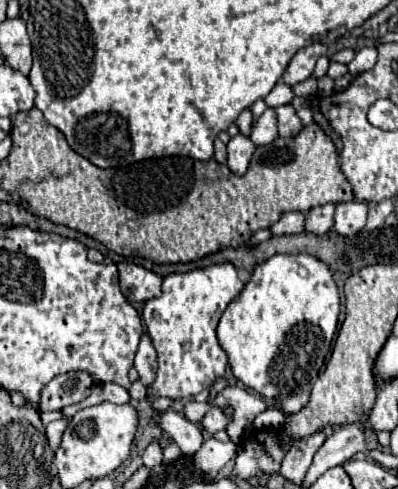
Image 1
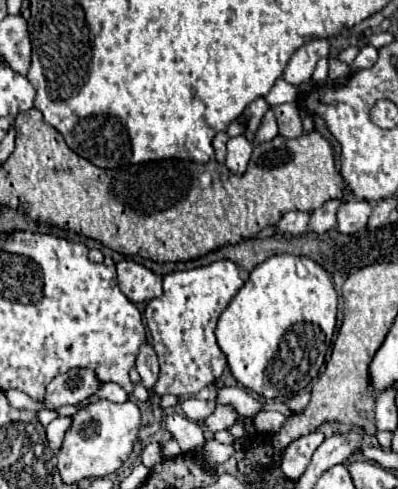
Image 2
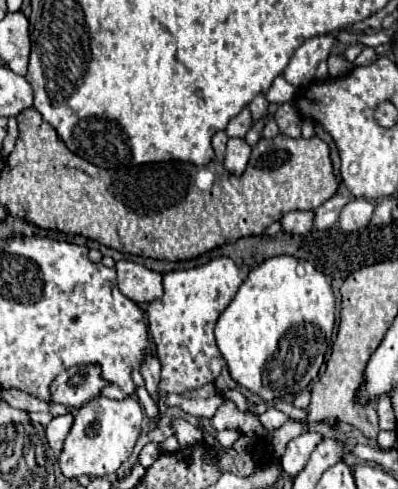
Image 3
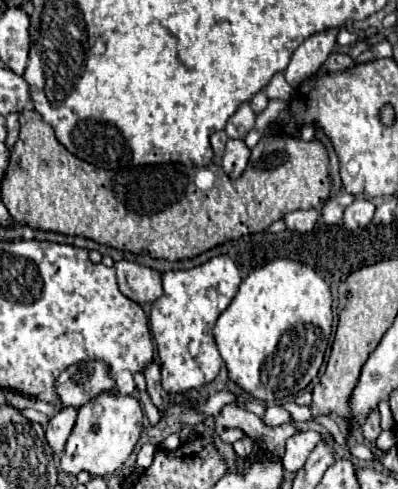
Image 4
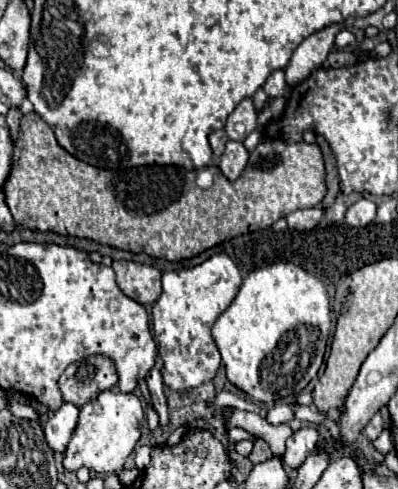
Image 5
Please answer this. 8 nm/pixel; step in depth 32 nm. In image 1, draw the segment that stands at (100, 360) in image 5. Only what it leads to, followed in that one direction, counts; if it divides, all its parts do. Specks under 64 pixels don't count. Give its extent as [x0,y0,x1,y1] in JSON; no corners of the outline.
[40,372,94,412]

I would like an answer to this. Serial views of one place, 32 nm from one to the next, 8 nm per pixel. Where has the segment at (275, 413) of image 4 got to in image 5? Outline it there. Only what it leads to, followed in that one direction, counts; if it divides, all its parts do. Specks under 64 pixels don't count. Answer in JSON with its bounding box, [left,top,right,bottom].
[266,404,294,424]

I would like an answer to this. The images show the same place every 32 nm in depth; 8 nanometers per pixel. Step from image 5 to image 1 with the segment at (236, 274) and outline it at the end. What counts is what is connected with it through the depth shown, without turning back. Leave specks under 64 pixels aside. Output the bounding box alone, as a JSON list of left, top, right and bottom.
[142,264,244,400]

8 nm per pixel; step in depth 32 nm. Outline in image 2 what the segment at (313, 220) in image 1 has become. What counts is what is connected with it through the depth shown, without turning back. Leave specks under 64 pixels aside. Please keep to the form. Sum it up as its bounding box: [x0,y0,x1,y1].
[308,200,342,234]

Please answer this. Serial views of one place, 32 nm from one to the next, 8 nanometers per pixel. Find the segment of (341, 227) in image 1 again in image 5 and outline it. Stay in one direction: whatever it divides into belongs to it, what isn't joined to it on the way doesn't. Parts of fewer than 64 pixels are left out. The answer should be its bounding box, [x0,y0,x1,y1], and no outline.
[346,198,376,228]

